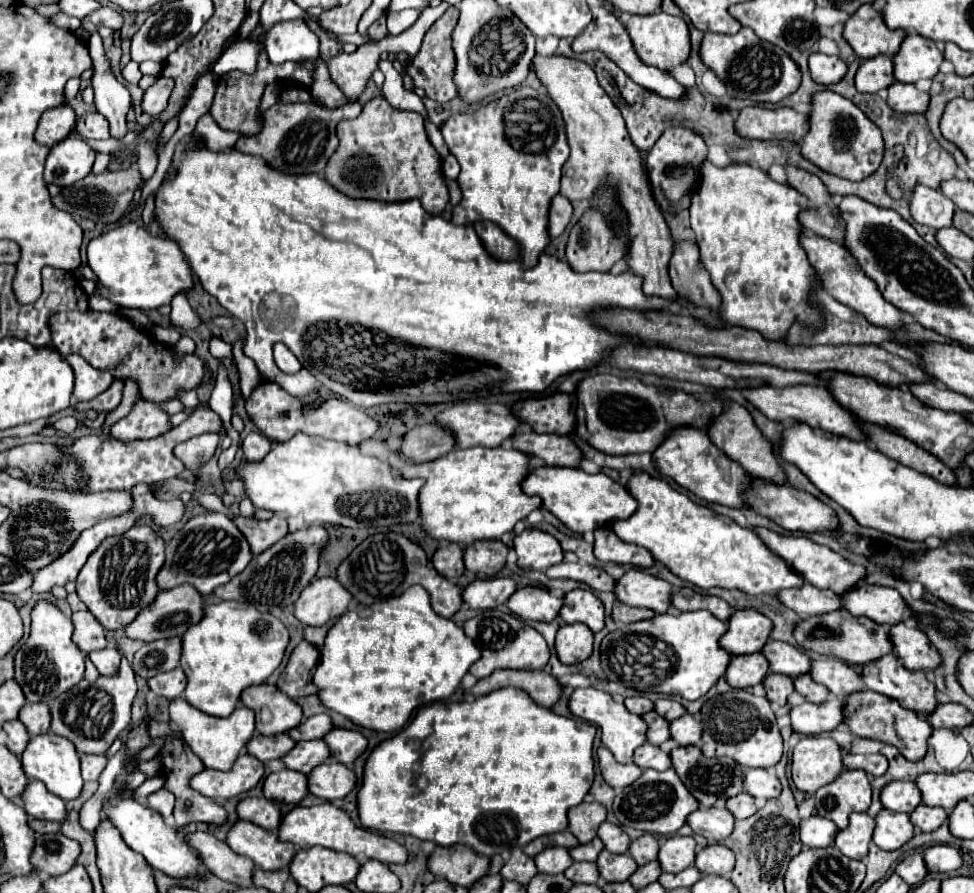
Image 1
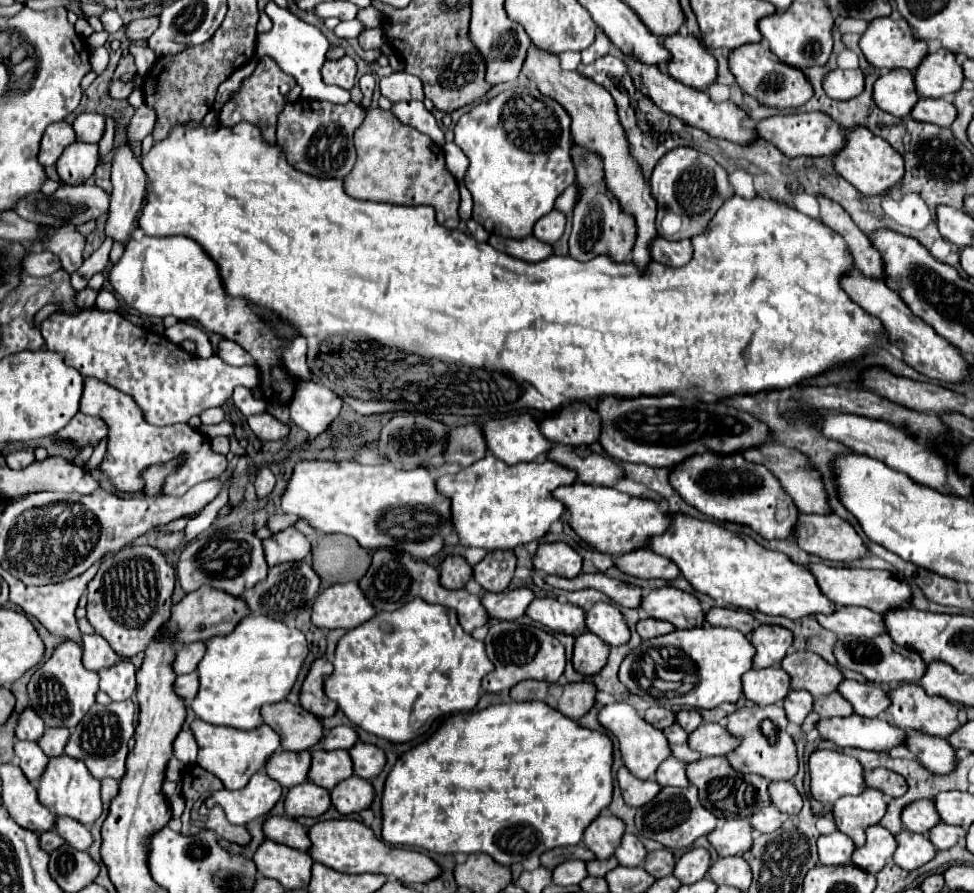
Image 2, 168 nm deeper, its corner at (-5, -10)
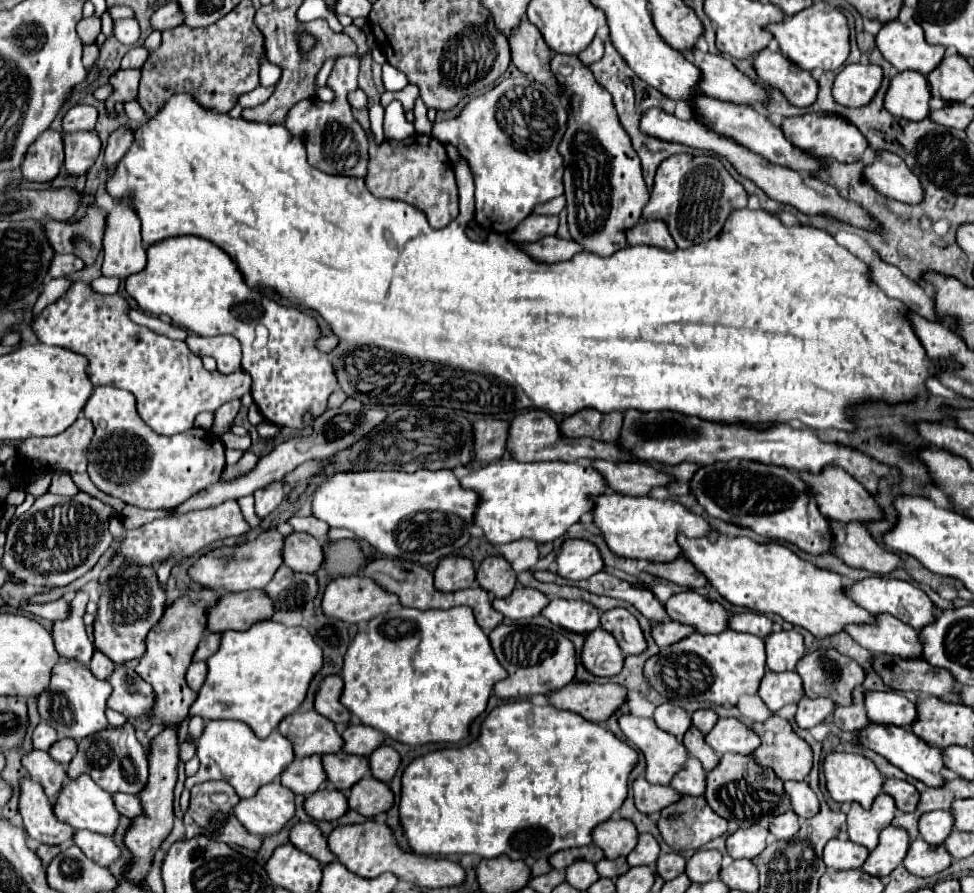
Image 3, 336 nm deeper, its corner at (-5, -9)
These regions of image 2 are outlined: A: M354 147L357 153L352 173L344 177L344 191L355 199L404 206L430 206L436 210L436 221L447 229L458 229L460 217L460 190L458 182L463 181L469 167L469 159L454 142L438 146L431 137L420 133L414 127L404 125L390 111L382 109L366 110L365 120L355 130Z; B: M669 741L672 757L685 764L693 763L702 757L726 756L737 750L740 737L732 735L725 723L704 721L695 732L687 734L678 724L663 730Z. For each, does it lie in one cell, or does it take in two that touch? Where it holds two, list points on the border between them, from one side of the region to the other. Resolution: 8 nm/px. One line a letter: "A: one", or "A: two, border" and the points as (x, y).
A: two, border (442, 146), (445, 166), (458, 181)
B: two, border (689, 734), (687, 738), (688, 745), (701, 757)

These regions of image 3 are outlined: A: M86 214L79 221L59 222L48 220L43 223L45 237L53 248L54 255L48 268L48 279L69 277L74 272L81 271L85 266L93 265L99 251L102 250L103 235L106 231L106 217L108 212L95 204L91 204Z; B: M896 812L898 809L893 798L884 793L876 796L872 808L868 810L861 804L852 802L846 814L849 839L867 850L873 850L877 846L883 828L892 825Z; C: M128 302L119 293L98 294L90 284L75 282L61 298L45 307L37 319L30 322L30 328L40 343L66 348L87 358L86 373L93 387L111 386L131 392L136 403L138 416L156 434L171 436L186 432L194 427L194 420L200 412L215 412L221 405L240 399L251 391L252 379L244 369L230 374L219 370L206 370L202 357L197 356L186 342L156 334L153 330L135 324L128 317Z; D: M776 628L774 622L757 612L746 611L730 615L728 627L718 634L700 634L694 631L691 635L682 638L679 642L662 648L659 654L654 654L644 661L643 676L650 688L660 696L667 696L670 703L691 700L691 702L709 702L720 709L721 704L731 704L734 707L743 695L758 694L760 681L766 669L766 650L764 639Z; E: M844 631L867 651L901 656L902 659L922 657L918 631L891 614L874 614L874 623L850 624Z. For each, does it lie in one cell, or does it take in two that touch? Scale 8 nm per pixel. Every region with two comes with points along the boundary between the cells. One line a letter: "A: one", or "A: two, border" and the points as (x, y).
A: two, border (54, 253), (72, 253), (86, 265)
B: one
C: one
D: two, border (727, 627), (736, 631), (752, 633), (763, 639)
E: one

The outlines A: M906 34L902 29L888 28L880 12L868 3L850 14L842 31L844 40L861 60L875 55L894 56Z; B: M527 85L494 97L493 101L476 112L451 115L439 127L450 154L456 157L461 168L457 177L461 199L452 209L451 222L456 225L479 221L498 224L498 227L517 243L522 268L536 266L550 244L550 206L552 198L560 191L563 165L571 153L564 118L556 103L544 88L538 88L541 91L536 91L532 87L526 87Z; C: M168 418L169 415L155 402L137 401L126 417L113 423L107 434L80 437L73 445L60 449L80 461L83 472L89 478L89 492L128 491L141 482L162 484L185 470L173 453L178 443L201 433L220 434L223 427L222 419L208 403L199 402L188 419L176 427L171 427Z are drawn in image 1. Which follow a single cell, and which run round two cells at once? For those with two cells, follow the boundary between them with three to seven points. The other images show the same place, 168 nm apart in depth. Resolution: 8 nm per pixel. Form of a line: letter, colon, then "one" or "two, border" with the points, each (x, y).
A: one
B: one
C: two, border (171, 428), (149, 438), (130, 440), (120, 440), (109, 431)

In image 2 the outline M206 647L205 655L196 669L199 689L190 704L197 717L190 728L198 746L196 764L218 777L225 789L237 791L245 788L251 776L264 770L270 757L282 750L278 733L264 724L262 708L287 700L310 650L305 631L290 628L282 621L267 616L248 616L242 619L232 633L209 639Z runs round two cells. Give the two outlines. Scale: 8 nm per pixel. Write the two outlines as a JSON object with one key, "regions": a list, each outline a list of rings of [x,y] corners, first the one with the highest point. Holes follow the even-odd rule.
{"regions":[[[[248,616],[229,635],[206,641],[207,650],[197,666],[199,689],[191,702],[197,718],[217,726],[258,729],[264,724],[262,708],[287,700],[305,658],[310,655],[306,633],[267,616]]],[[[196,718],[190,729],[198,746],[196,764],[218,777],[224,788],[231,791],[245,788],[251,776],[264,770],[270,757],[282,750],[278,733],[267,724],[261,724],[258,729],[243,730],[213,725]]]]}

